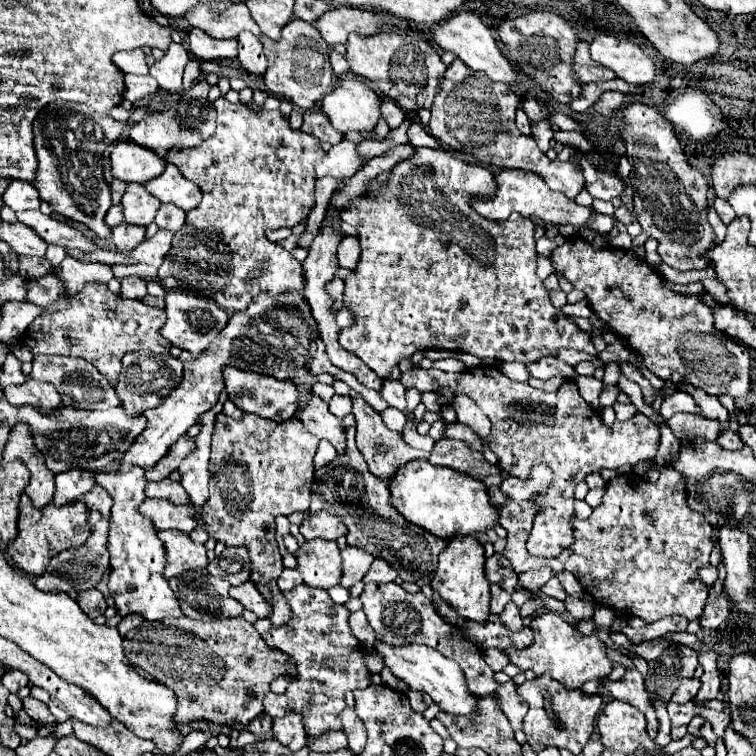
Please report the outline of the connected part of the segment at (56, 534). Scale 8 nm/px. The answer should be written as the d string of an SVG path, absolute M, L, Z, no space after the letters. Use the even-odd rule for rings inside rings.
M23 493L19 505L19 533L7 547L7 553L11 555L13 563L19 569L33 575L41 575L47 569L47 563L53 555L57 555L63 549L83 545L87 537L89 537L89 507L85 507L83 501L67 503L63 507L49 503L43 509L35 509L31 497Z

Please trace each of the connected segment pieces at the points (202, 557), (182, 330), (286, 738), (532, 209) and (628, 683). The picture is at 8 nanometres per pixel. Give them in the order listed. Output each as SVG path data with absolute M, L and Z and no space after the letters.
M167 529L159 531L159 539L167 549L167 563L165 563L165 577L177 577L183 571L207 567L207 547L195 543L187 533Z
M171 291L165 297L165 313L167 313L167 323L161 331L165 339L169 339L173 345L191 351L195 357L203 353L203 349L215 339L215 335L227 325L229 317L227 313L215 303L215 301L205 301L205 297L197 297L185 291Z
M291 713L285 719L273 721L273 735L279 743L289 747L293 753L307 745L307 731L301 713Z
M503 169L501 173L495 175L497 183L499 183L499 191L495 193L495 197L491 201L485 203L471 203L475 207L475 211L479 211L483 217L487 219L507 219L509 213L517 211L523 217L539 217L545 223L553 223L553 225L573 225L573 227L584 226L590 219L590 215L595 211L592 207L577 205L575 199L569 199L563 193L551 191L547 187L547 183L543 181L541 175L533 173L533 171L523 171L523 169Z
M627 669L623 681L609 683L607 691L617 701L625 701L625 703L631 703L633 707L639 707L647 717L647 733L651 735L651 739L657 737L659 723L657 723L657 717L655 717L655 709L653 709L651 701L647 699L647 691L643 687L643 679L641 679L637 669Z

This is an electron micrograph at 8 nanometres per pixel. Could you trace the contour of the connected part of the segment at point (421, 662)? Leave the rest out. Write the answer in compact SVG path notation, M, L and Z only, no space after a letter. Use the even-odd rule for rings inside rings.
M379 641L375 645L377 655L383 659L385 667L391 669L391 673L395 677L399 677L401 681L405 681L409 685L409 689L413 691L423 691L427 695L431 695L431 699L445 711L451 715L469 715L475 709L477 697L467 689L467 685L463 683L463 671L461 667L445 657L443 653L439 653L433 647L425 647L425 645L389 645Z

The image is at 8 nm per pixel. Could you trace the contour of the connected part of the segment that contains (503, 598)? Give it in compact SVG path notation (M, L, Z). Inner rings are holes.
M497 583L491 585L491 613L495 613L495 615L501 613L503 607L507 605L507 601L511 601L511 595Z

